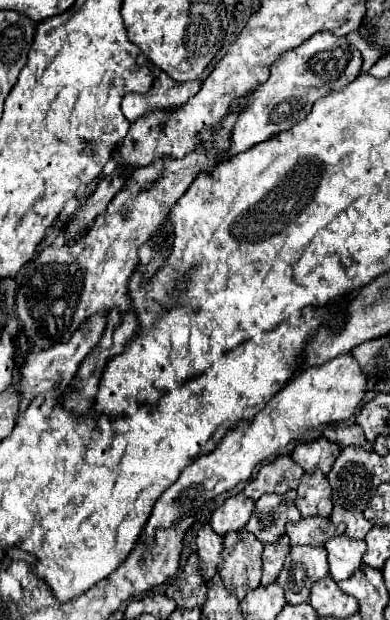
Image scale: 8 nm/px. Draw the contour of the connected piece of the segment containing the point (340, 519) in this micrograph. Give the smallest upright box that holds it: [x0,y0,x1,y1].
[331,511,373,539]

